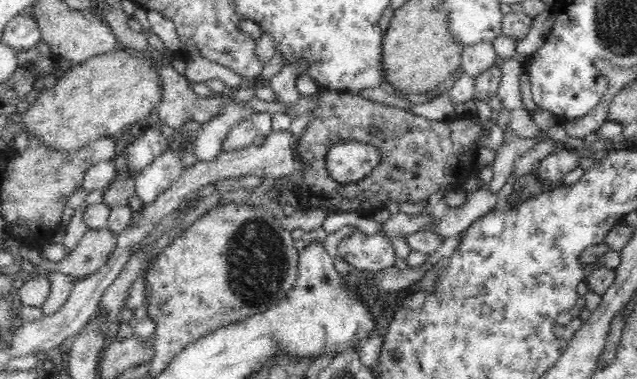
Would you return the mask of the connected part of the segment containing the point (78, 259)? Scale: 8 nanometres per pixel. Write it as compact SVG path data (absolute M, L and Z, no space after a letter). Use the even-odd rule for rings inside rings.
M106 226L102 229L88 229L76 247L60 263L50 260L40 263L42 256L38 251L35 255L31 253L31 256L38 265L44 267L44 270L65 273L80 281L86 275L92 275L96 273L97 269L104 267L116 243L117 234Z

